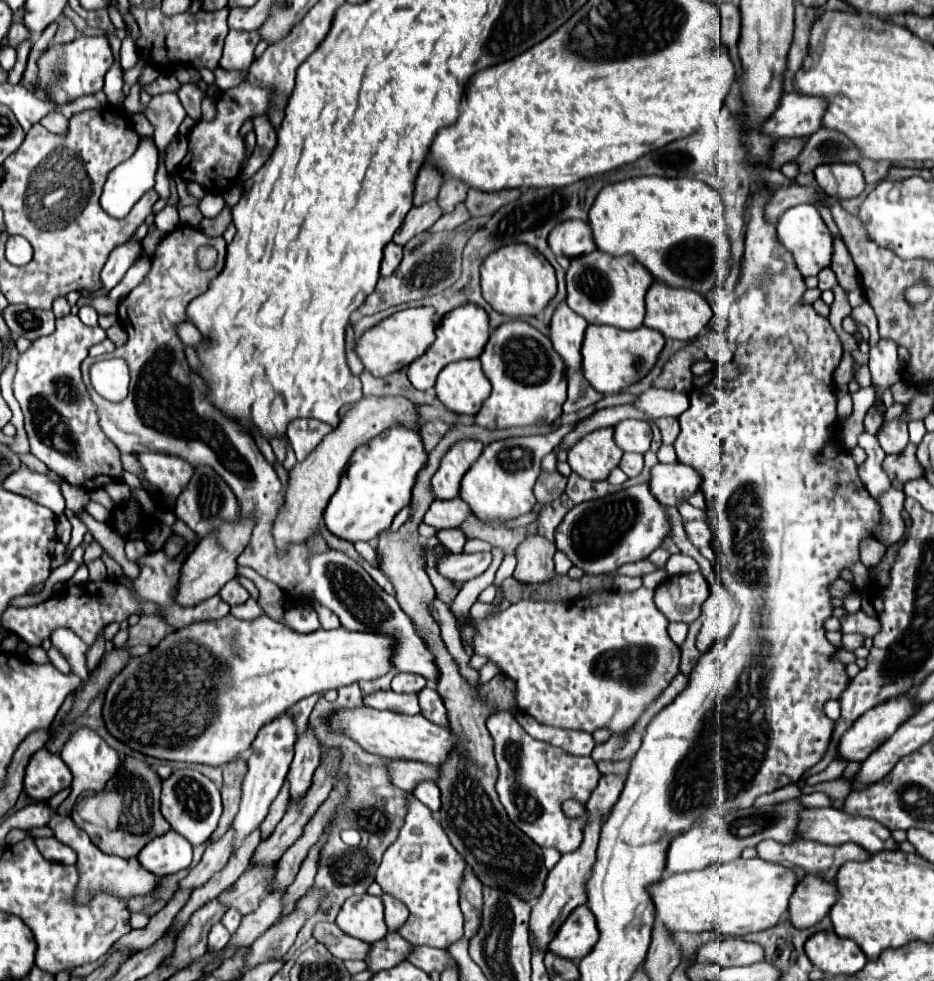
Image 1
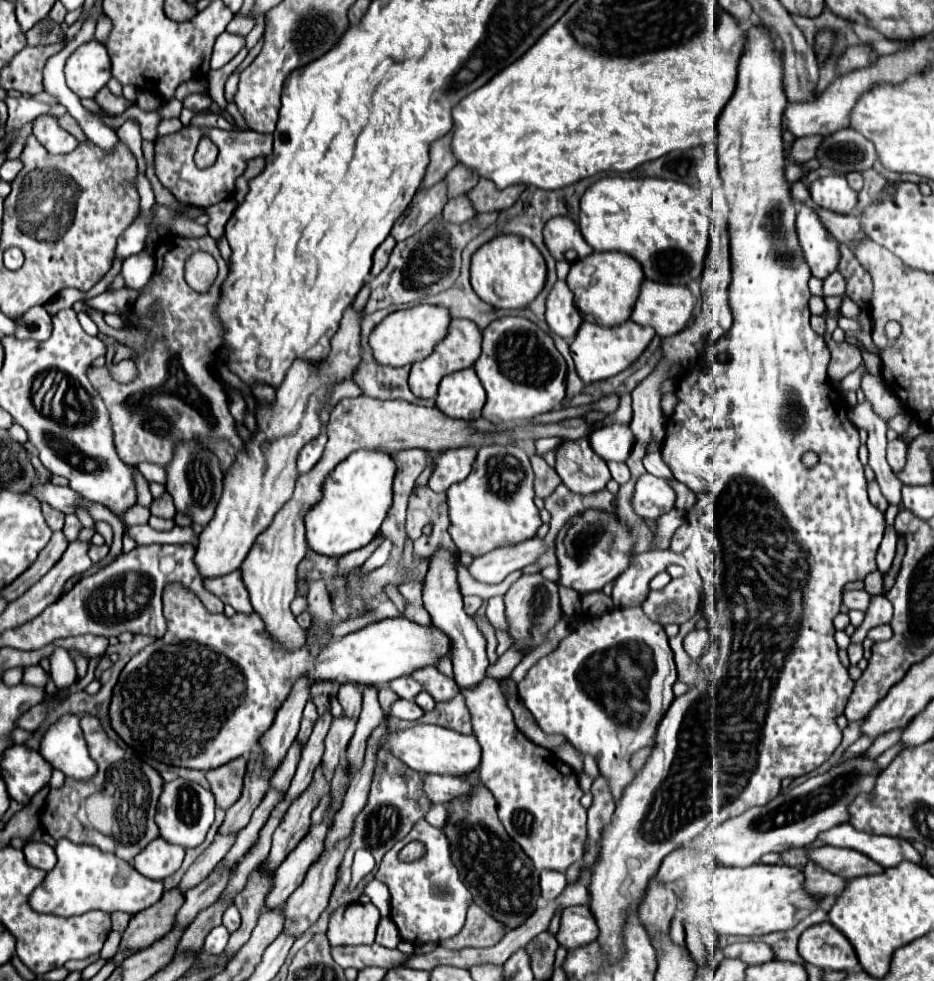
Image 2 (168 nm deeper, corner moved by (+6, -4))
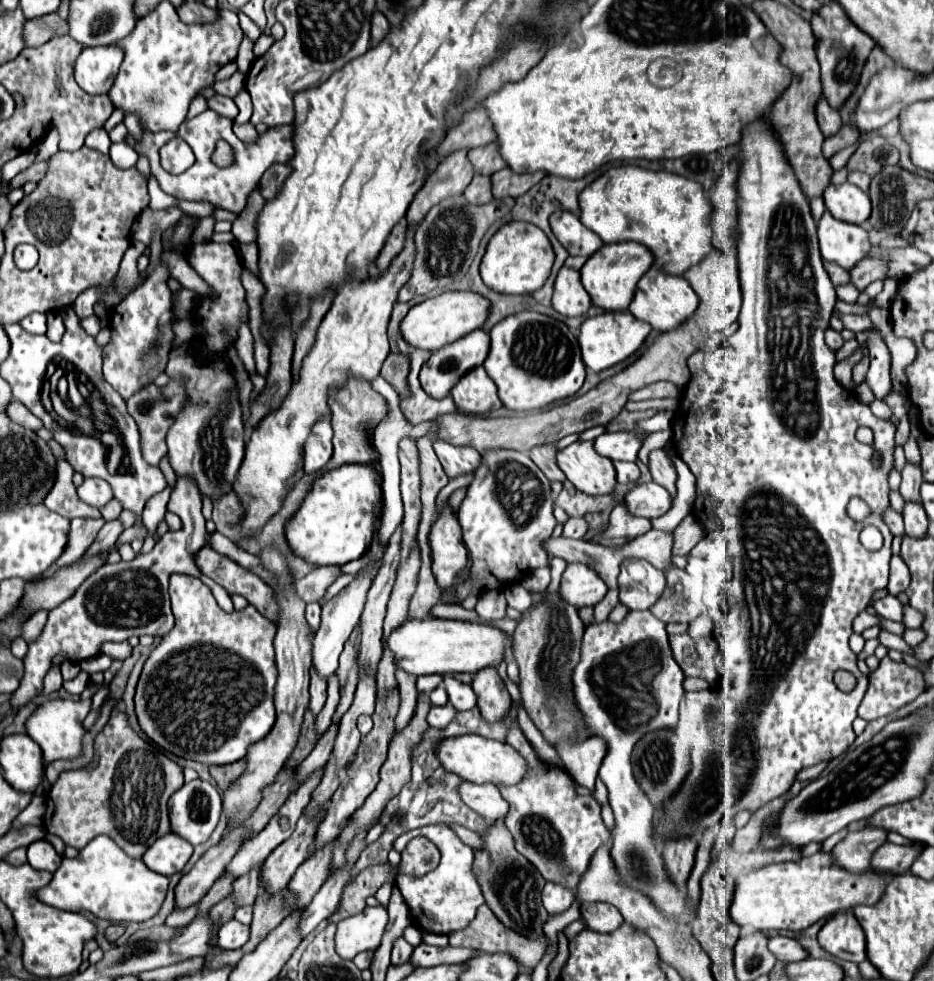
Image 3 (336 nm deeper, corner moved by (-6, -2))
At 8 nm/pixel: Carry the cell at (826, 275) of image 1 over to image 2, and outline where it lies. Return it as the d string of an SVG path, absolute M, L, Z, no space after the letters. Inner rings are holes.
M838 271L830 273L826 279L824 279L824 297L826 295L842 295L846 289L844 289L844 279Z

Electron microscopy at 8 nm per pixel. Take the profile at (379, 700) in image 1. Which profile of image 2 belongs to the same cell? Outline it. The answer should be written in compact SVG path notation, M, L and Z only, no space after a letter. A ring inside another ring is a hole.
M398 699L390 707L390 715L392 717L406 719L406 721L418 721L422 717L422 713L424 711L414 701L406 701L406 699Z

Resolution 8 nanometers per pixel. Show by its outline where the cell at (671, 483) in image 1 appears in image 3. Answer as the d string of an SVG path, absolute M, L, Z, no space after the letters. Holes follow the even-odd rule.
M650 481L650 483L640 483L632 487L624 495L624 505L636 517L654 519L664 515L672 507L672 497L664 487Z

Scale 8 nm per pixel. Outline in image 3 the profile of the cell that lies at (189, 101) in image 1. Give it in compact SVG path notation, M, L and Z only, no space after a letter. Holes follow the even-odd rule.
M214 95L212 99L208 99L208 107L214 109L216 113L220 113L222 117L228 117L228 119L234 119L238 115L238 107L230 97Z

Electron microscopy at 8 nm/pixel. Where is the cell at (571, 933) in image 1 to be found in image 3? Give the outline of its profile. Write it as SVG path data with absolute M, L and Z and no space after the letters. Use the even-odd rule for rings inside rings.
M582 903L582 919L590 931L612 933L622 925L622 915L610 903Z

